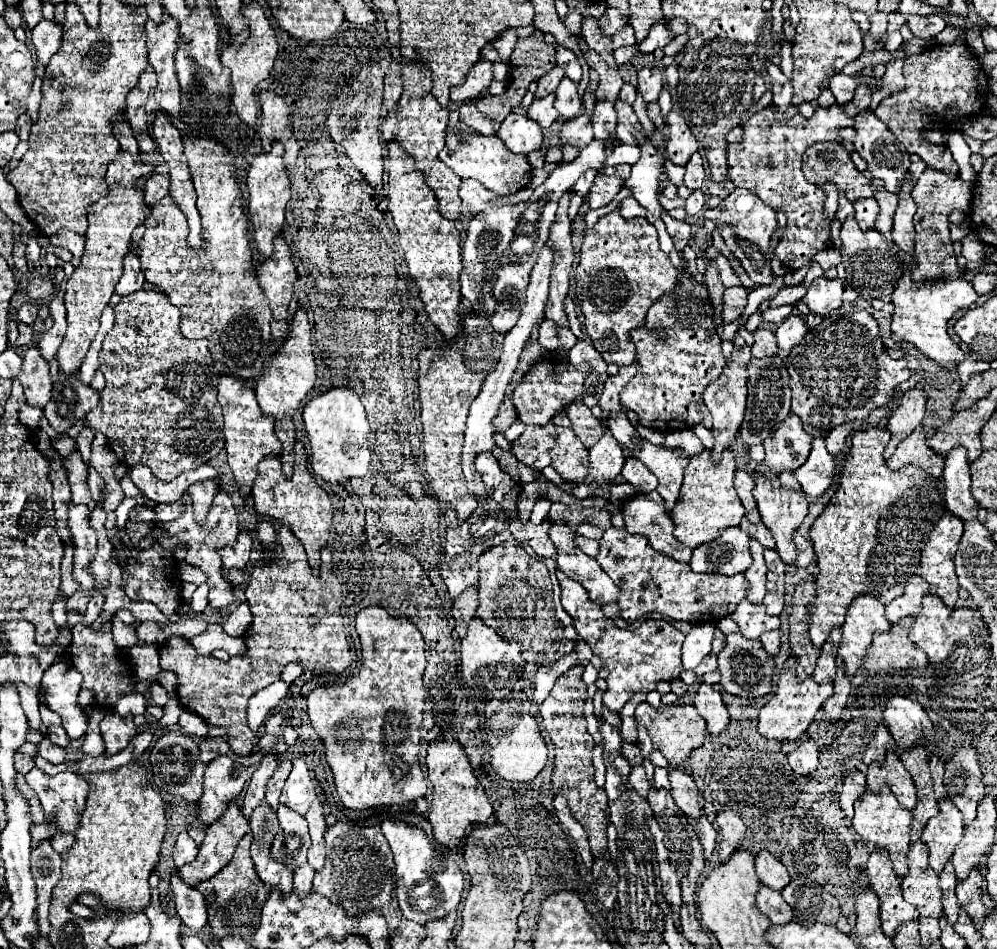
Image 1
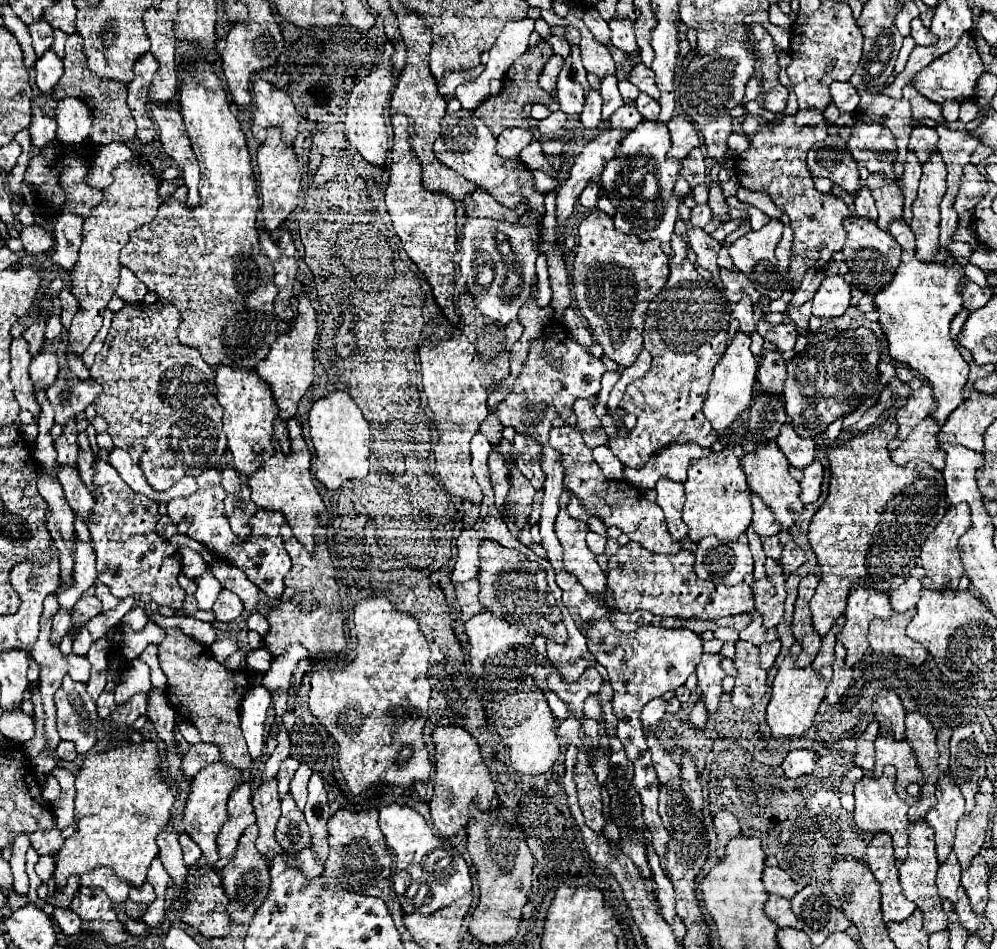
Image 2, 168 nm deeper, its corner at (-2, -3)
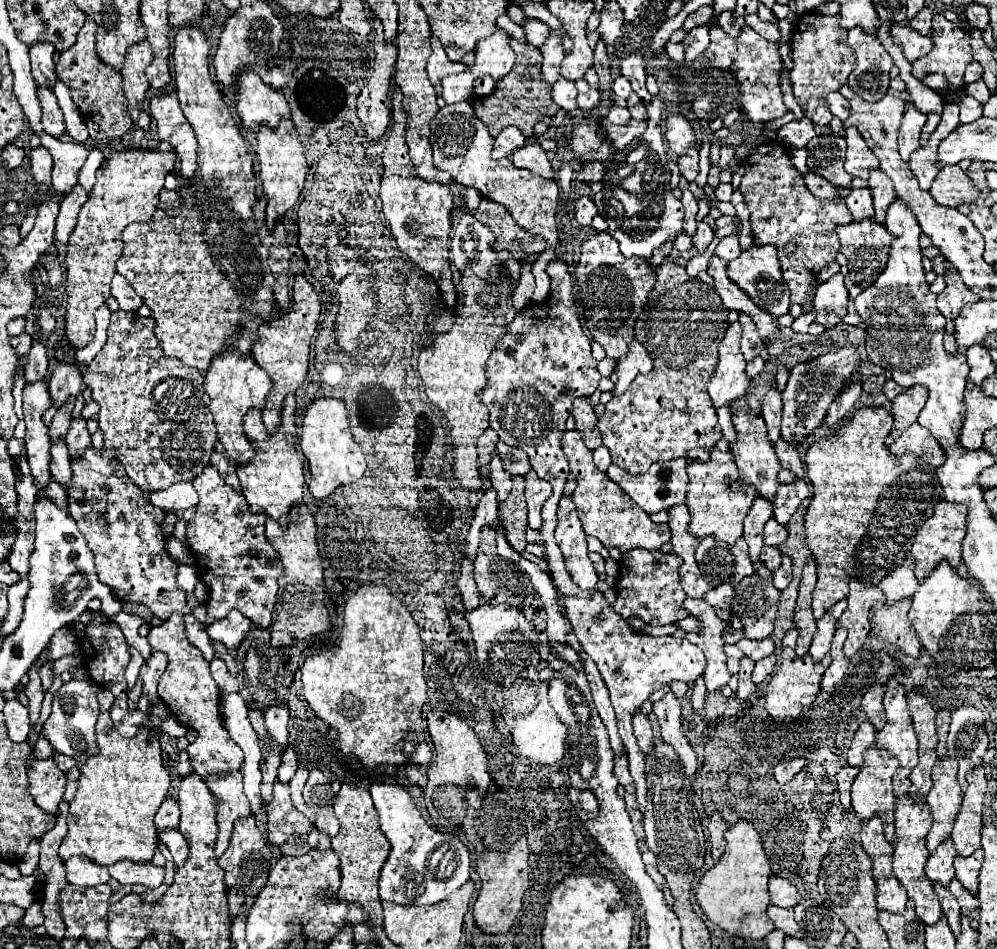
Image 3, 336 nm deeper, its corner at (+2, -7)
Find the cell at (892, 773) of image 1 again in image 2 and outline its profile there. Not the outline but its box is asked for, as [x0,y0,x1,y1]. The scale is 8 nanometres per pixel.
[874,736,922,804]

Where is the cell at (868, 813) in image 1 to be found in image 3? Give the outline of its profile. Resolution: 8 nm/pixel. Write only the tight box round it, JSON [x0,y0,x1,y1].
[852,746,898,842]

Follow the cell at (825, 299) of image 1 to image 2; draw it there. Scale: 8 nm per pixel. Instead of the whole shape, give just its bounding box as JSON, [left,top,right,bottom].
[812,276,850,318]

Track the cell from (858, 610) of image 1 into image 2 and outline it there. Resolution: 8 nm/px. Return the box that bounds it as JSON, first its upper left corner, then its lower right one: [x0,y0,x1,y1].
[838,586,892,668]

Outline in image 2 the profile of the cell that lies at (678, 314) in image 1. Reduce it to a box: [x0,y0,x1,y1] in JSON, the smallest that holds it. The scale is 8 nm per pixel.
[608,234,730,468]

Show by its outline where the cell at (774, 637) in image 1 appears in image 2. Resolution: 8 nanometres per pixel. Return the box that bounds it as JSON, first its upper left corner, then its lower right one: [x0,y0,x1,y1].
[760,640,780,670]

